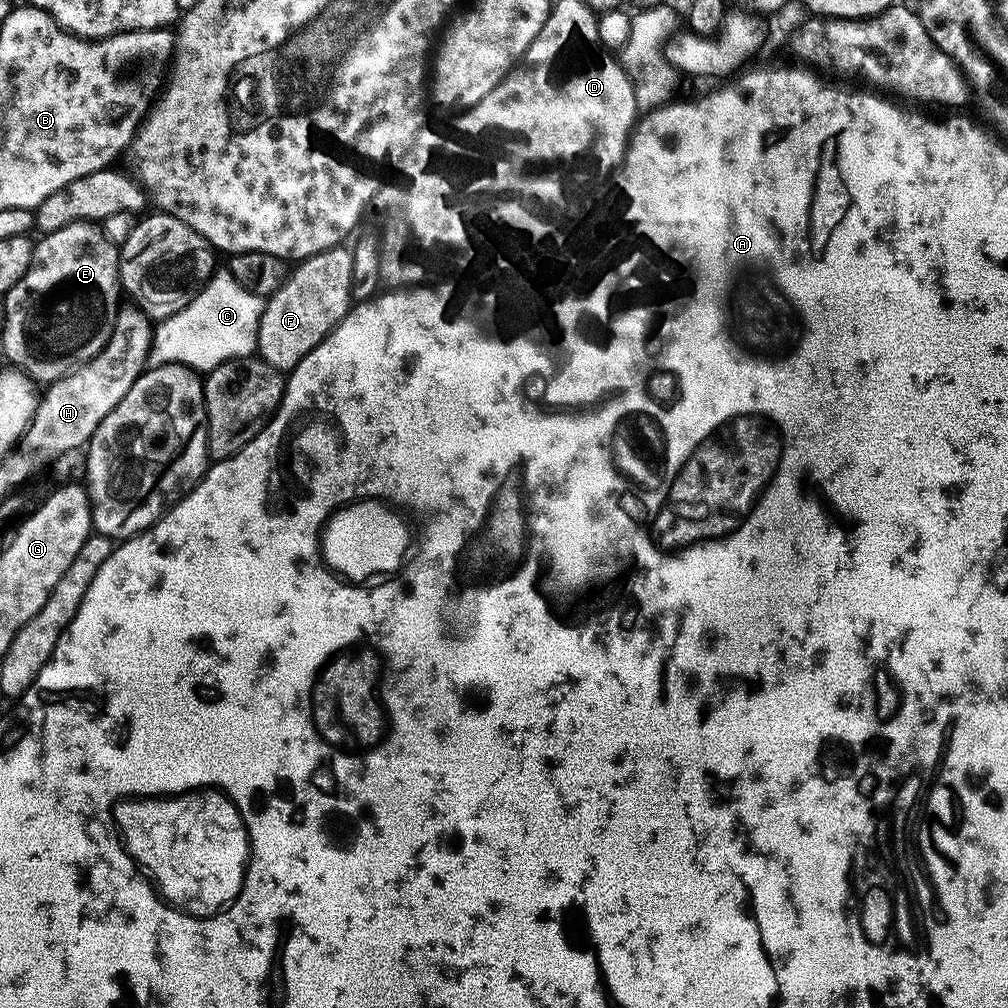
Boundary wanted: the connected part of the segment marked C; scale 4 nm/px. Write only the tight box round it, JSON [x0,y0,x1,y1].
[149,271,263,374]

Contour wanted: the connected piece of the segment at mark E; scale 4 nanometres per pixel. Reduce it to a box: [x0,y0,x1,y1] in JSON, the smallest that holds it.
[3,220,121,385]

